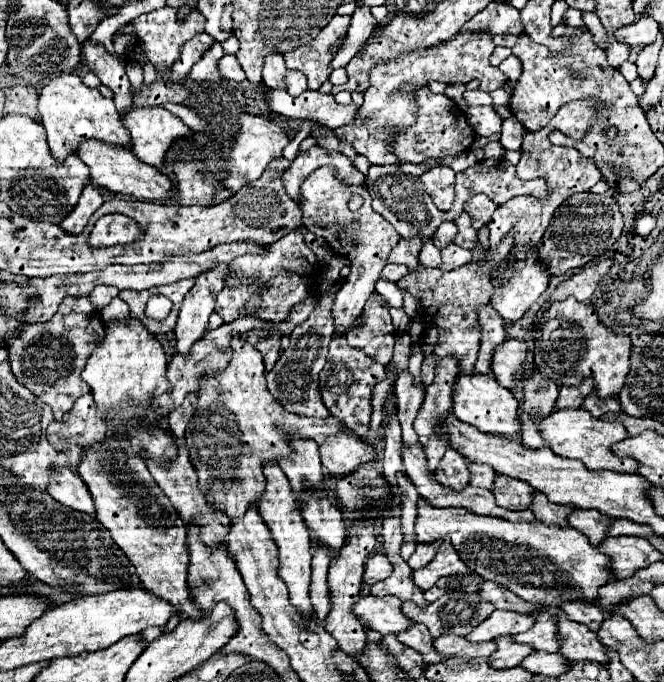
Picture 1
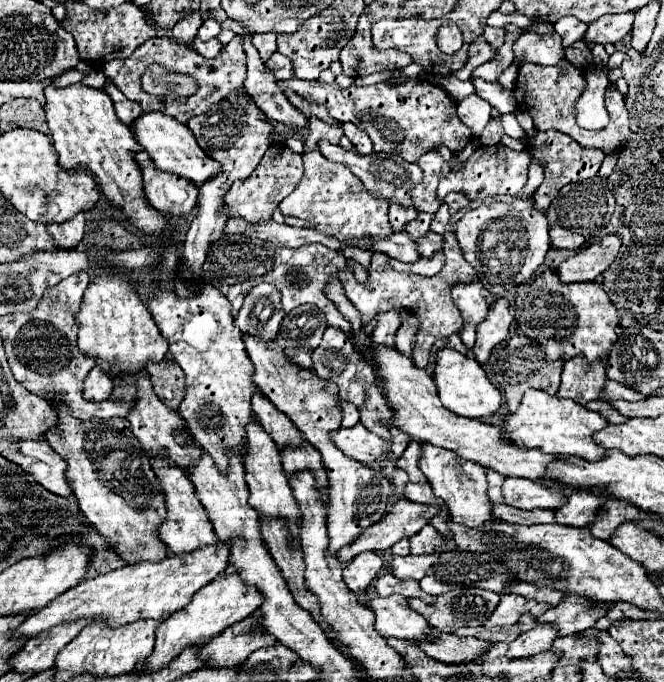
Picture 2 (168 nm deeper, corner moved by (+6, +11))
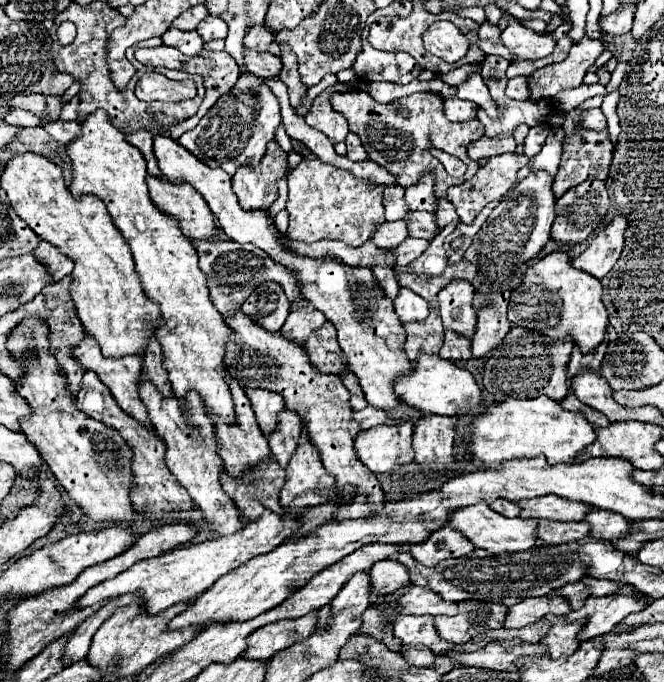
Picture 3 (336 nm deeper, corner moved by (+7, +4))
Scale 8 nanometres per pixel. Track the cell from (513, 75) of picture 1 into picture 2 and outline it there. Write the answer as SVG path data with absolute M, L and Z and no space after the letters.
M533 31L523 33L515 41L513 51L515 51L515 57L523 57L523 61L539 63L539 65L557 65L565 53L559 33L539 35Z

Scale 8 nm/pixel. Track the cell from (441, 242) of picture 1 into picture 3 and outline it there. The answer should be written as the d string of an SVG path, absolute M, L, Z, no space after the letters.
M398 220L398 222L382 222L372 238L372 242L380 248L398 248L398 244L402 240L408 238L408 228L406 228L406 220Z

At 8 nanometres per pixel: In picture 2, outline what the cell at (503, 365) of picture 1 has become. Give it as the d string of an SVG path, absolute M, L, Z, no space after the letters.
M499 297L489 305L489 315L477 327L477 341L471 349L477 363L487 363L491 349L509 335L511 323L513 315L509 313L509 303L505 297Z

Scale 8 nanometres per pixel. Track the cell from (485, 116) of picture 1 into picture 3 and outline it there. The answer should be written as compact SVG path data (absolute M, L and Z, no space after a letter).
M448 98L444 100L444 110L448 120L452 122L468 122L470 118L476 118L478 106L474 102L466 102L460 98Z

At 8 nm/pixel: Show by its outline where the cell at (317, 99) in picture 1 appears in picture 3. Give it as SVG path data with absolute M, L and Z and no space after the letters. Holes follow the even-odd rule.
M362 90L336 92L336 94L330 96L332 108L336 112L344 114L350 130L360 136L364 148L368 150L370 160L374 160L376 164L380 164L388 172L392 172L398 178L398 184L404 186L404 188L416 184L418 178L422 176L422 172L432 170L436 174L436 190L440 190L438 198L446 196L448 186L462 184L478 172L478 164L474 164L474 160L470 160L466 148L472 140L478 140L478 138L484 136L484 126L480 124L480 120L470 120L470 122L464 122L464 124L462 122L454 124L454 122L446 120L442 102L444 100L440 96L428 94L428 92L418 92L418 94L406 96L402 100L390 102L390 104L380 104L368 92L362 92ZM400 108L408 110L408 114L402 116L398 112ZM430 148L438 148L442 152L454 154L456 158L466 162L466 166L468 166L466 174L462 178L448 176L442 162L430 154Z

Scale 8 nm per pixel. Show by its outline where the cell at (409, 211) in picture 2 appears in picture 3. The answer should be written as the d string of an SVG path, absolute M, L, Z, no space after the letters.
M402 186L384 188L384 208L386 208L386 220L390 220L390 222L396 222L408 214Z

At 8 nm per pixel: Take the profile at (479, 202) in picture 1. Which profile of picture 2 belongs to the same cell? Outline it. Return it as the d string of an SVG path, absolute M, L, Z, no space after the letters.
M447 193L443 201L449 205L451 213L457 213L457 211L469 207L469 203L471 203L467 197L463 197L463 193Z

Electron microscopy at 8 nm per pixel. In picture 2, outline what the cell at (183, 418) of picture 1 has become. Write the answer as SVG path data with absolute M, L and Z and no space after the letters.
M169 357L163 359L161 363L149 363L147 365L151 383L155 393L159 395L159 399L171 407L171 409L179 409L181 401L183 401L183 385L185 385L185 377L183 377L183 369L171 361Z

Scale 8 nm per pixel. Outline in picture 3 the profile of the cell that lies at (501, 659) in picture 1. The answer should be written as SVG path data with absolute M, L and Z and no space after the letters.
M550 616L550 632L540 640L540 644L546 646L546 656L550 658L558 658L564 654L572 654L578 648L578 640L576 634L582 628L582 622L568 622L562 618L554 618Z

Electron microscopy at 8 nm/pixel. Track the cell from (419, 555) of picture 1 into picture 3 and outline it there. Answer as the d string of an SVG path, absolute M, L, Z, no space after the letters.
M452 526L440 528L426 540L426 544L412 544L410 554L424 566L436 566L444 558L460 558L468 556L474 550L472 542L466 540L458 530Z

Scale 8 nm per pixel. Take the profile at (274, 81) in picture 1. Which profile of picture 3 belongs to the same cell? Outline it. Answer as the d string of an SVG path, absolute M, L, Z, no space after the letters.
M262 26L250 28L250 32L246 34L246 40L244 40L246 48L256 48L258 52L266 52L272 42L274 42L274 34L264 30Z

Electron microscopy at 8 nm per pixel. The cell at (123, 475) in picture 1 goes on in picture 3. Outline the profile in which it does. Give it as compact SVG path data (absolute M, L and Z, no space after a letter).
M34 316L24 318L8 338L12 356L28 358L26 378L16 382L16 390L28 400L34 412L30 418L22 420L22 432L36 444L58 484L90 520L132 522L136 514L130 498L136 490L132 474L134 452L130 452L130 446L114 428L78 412L74 400L66 392L66 378L62 376L56 358L48 352L48 346L48 326Z

